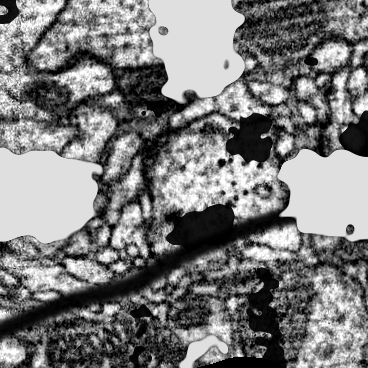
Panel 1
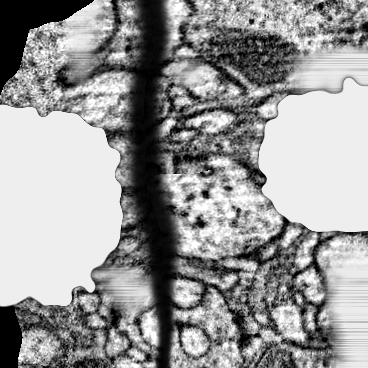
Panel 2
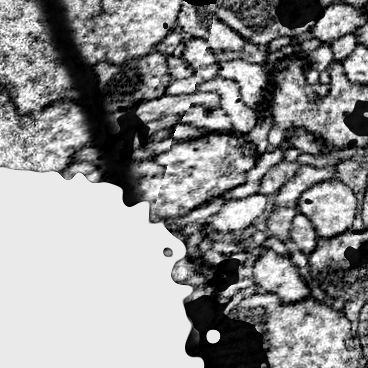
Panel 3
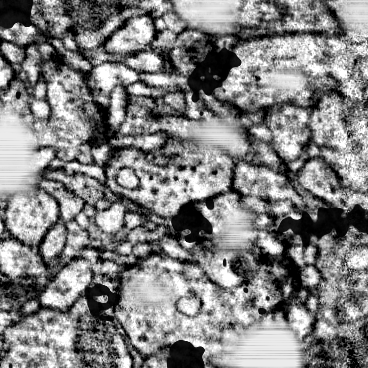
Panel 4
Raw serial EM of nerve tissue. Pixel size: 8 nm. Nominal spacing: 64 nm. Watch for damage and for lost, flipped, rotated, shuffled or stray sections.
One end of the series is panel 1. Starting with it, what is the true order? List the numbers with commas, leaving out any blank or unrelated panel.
1, 2, 3, 4

